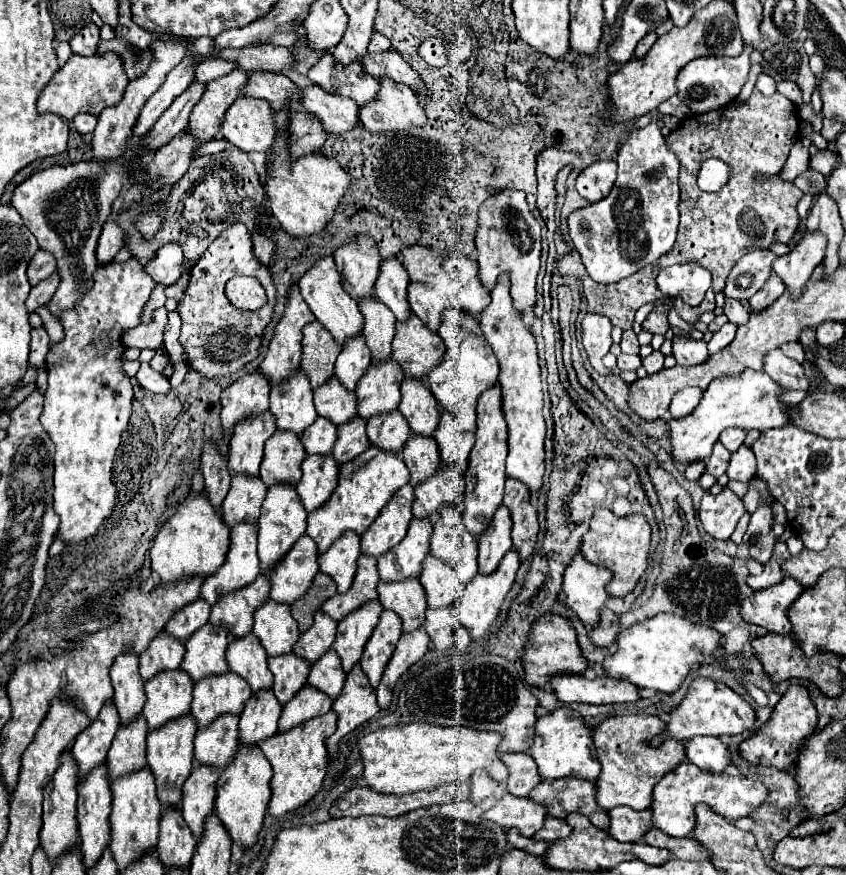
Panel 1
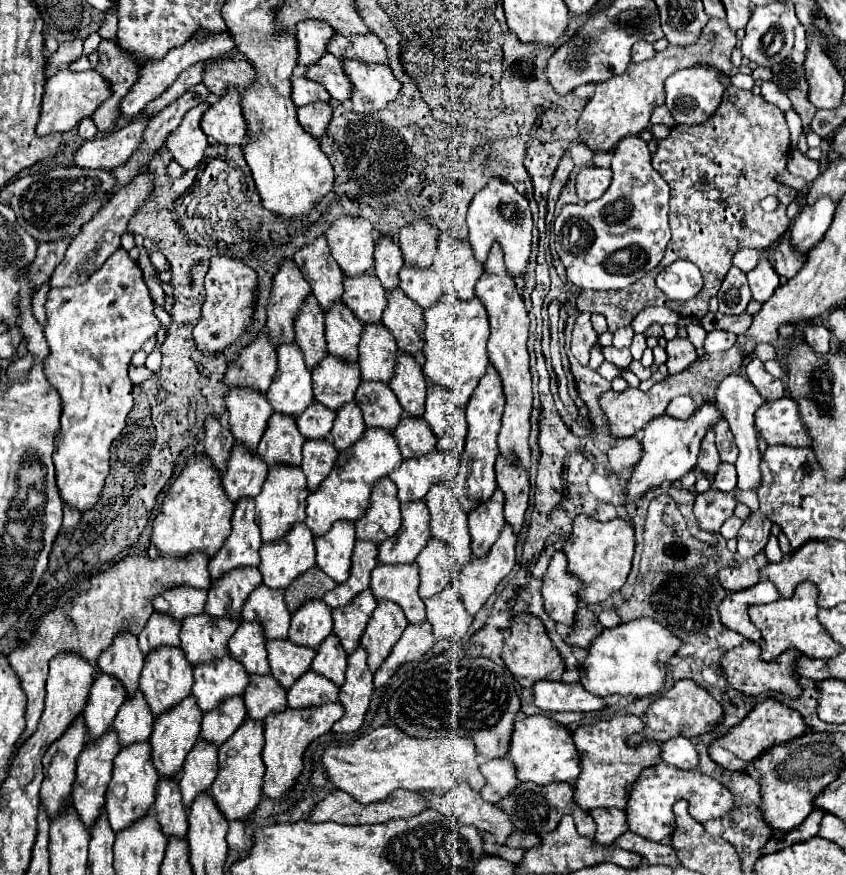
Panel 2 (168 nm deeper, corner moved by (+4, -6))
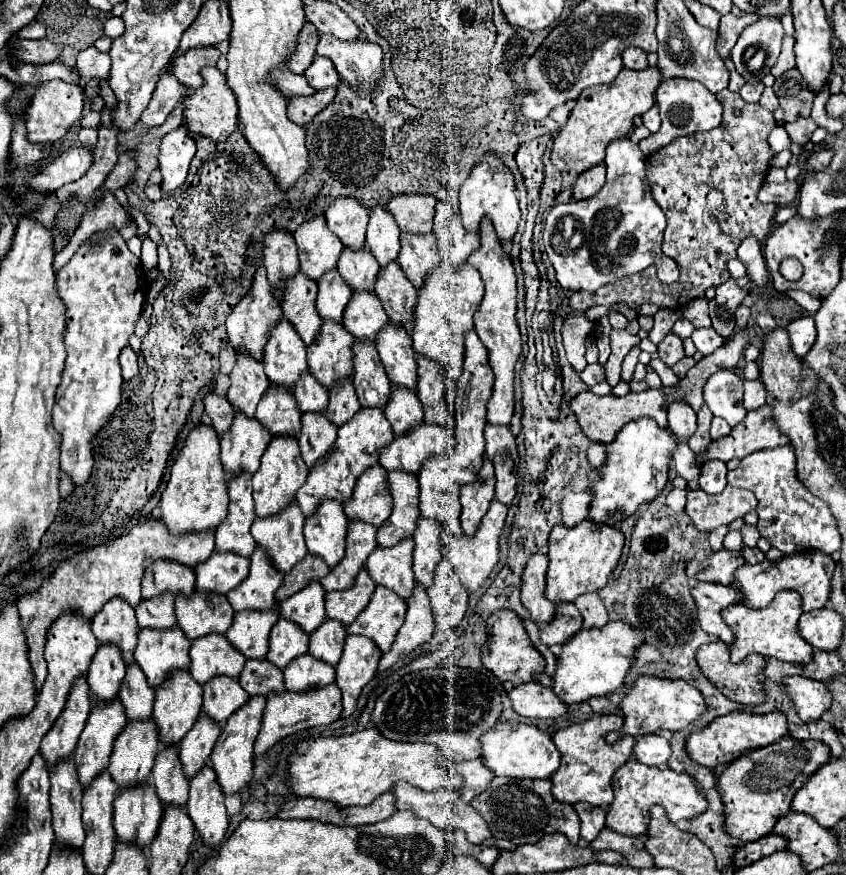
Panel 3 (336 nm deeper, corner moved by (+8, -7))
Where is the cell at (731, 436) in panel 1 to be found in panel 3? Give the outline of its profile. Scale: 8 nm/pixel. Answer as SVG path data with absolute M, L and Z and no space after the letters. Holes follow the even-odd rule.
M713 418L713 422L711 422L711 438L713 440L719 440L719 438L727 436L729 432L731 432L731 426L723 418Z

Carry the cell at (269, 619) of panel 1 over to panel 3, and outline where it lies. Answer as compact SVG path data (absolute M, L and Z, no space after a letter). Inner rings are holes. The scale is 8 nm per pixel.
M255 548L251 556L249 576L245 578L245 582L241 582L241 586L237 586L237 590L227 594L227 600L235 612L243 610L265 612L277 606L275 592L279 590L281 582L283 574L269 564L261 548Z

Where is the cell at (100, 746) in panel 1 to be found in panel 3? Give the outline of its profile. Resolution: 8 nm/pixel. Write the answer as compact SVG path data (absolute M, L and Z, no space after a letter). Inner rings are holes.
M99 646L93 656L87 684L95 702L111 702L119 694L121 680L125 676L125 664L117 646Z

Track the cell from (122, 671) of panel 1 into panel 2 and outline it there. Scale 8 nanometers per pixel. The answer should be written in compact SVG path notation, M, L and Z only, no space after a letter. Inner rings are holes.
M119 633L117 639L99 655L97 665L103 673L115 675L133 695L139 689L139 675L143 669L145 657L137 645L137 637L131 633Z

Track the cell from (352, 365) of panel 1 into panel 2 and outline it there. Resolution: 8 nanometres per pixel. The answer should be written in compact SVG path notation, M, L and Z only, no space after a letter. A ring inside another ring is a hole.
M343 301L333 303L325 311L325 339L329 353L347 361L357 361L361 329L361 321L357 321L357 317Z

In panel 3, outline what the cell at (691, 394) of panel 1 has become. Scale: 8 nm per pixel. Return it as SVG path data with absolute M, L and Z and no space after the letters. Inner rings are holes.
M673 402L673 406L669 406L667 410L667 420L669 430L681 440L687 440L697 430L697 414L685 402Z

